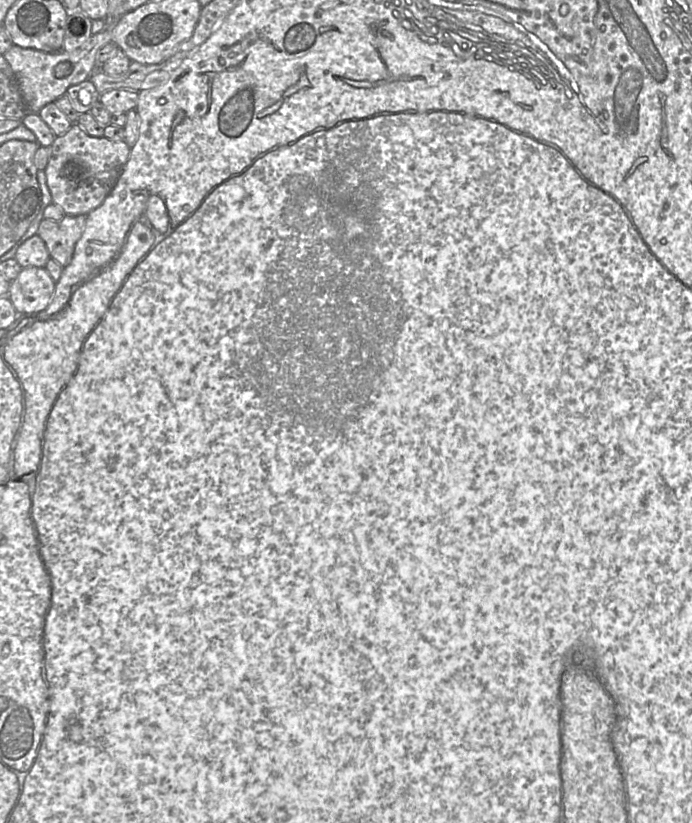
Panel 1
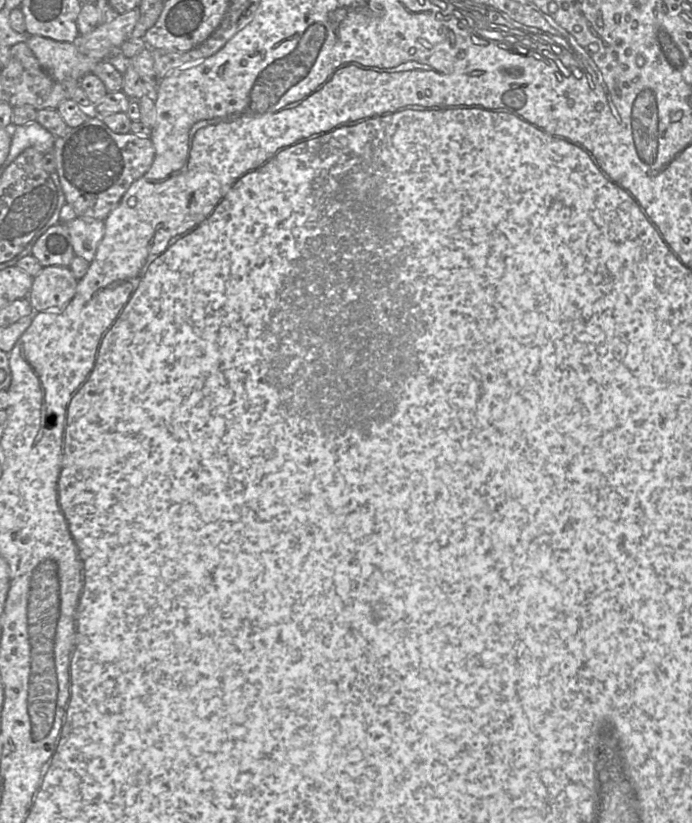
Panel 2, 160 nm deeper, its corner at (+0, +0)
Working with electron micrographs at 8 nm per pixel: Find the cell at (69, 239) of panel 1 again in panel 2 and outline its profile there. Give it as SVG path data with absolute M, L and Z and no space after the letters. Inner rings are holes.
M77 217L64 224L69 231L75 256L92 262L104 236L105 220Z

